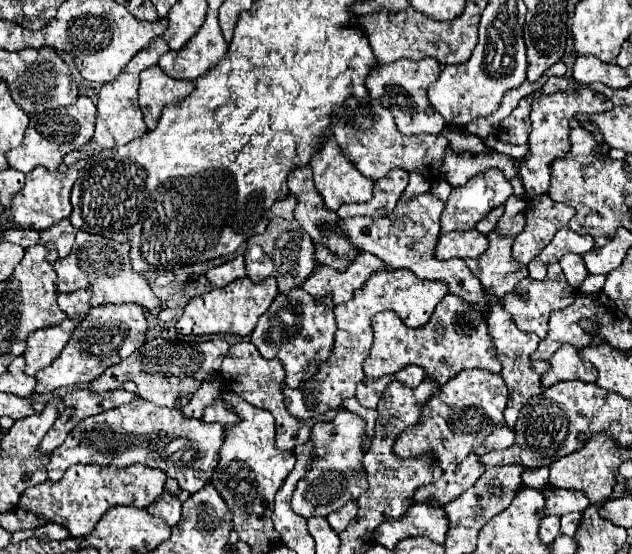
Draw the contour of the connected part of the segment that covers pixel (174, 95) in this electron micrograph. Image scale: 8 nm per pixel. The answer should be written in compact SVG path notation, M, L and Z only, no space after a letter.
M151 66L141 72L139 86L139 108L143 112L143 120L149 130L157 124L161 110L167 104L181 102L193 92L195 84L189 80L175 80L167 76L159 66Z

